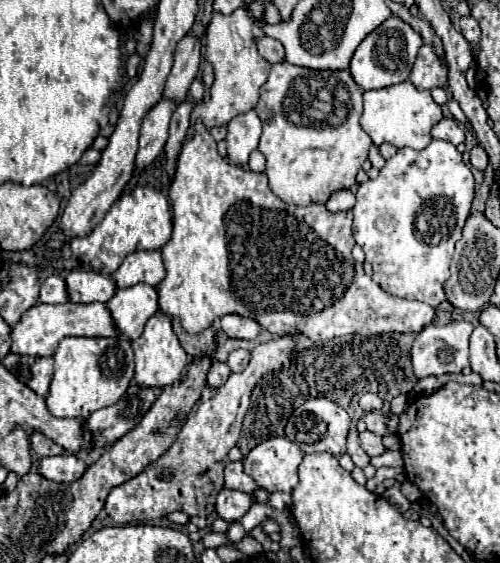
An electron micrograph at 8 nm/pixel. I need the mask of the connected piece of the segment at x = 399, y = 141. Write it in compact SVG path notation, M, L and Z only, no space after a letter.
M403 81L375 91L365 91L363 99L365 99L365 111L361 117L361 127L375 145L391 143L395 147L423 149L433 139L431 127L443 119L441 107L433 101L431 93L417 91L411 81Z

